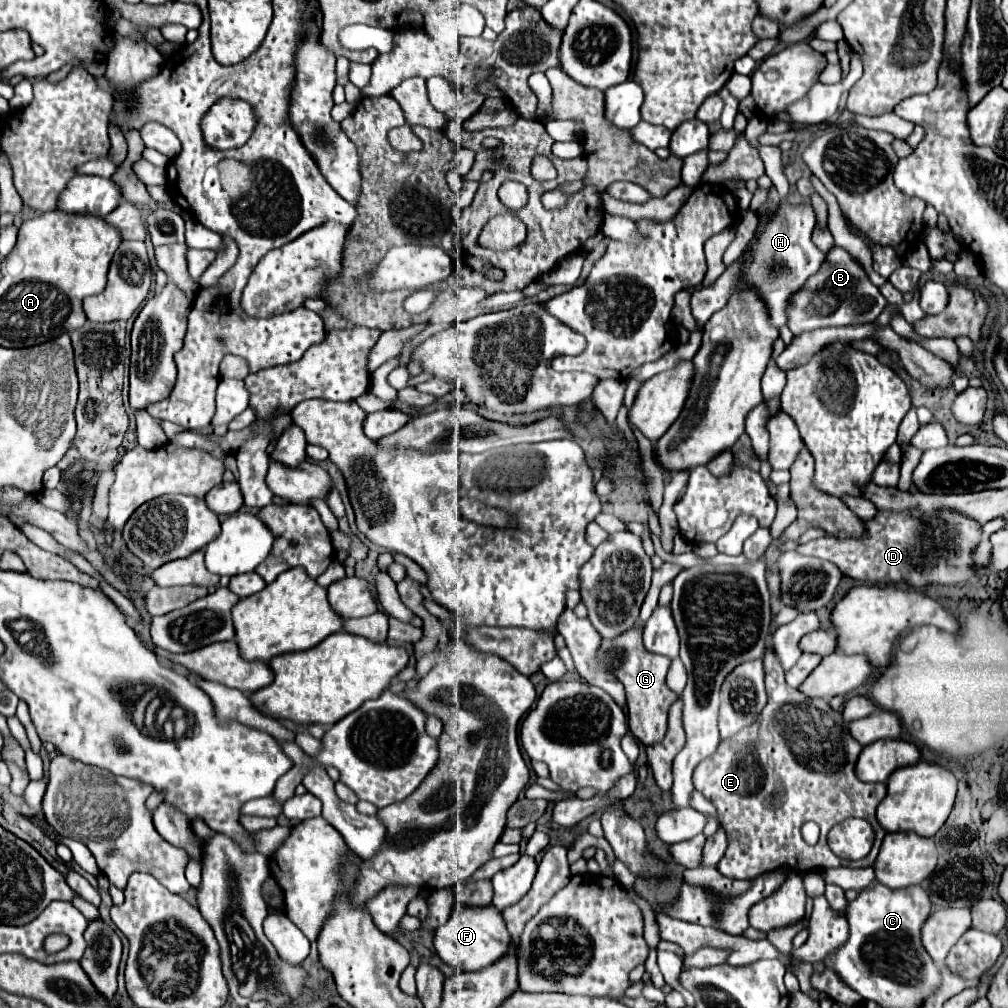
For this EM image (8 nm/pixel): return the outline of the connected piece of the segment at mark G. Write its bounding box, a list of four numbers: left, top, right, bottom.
[600,628,678,746]

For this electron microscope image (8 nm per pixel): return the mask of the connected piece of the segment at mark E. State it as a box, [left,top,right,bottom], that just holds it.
[692,648,886,880]

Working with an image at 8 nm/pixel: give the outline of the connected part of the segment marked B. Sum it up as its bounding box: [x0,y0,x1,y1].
[788,246,888,336]

